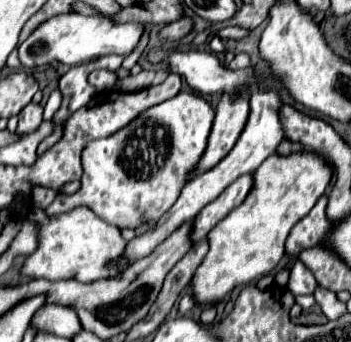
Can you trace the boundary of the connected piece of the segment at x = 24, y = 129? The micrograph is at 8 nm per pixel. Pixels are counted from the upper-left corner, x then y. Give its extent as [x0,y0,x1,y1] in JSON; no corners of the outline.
[17,102,43,134]

